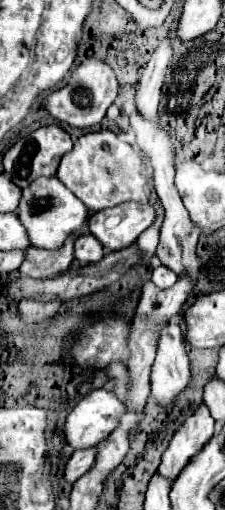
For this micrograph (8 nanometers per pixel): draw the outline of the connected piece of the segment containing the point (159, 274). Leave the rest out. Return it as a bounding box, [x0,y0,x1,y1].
[151,266,177,290]

